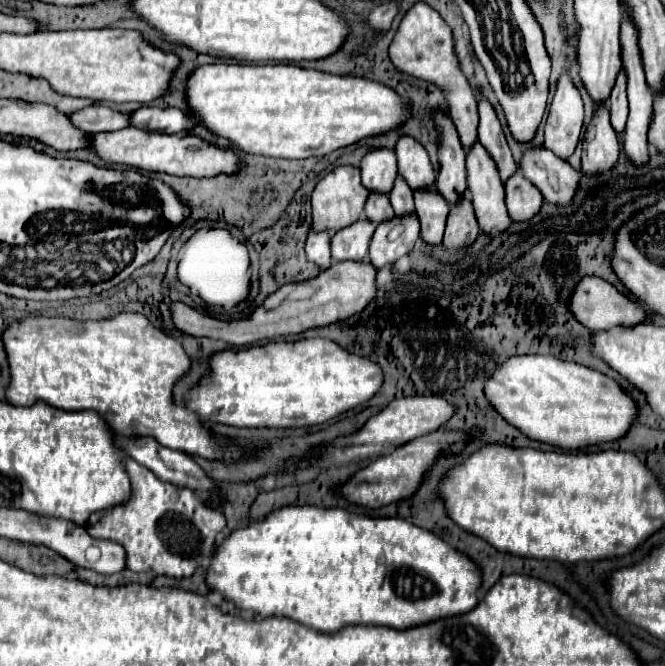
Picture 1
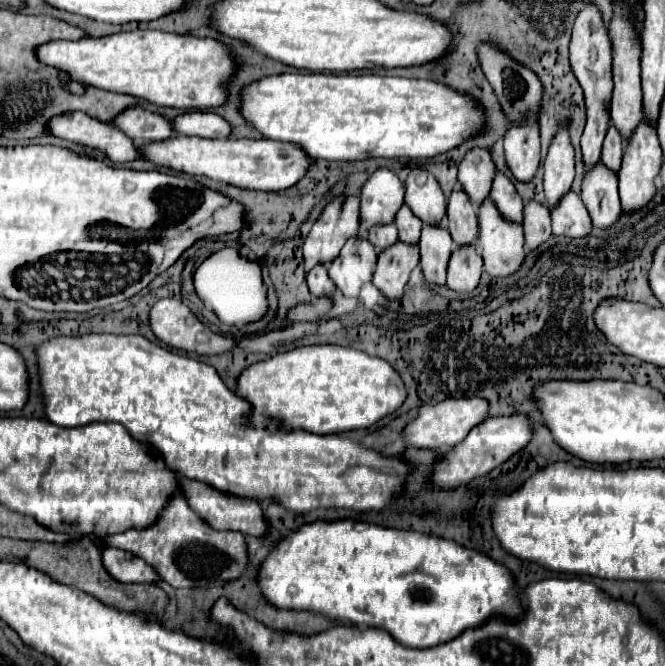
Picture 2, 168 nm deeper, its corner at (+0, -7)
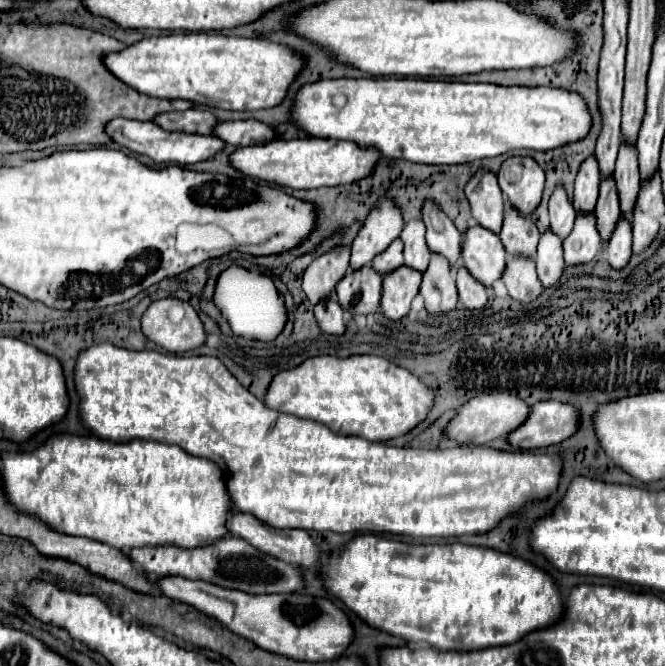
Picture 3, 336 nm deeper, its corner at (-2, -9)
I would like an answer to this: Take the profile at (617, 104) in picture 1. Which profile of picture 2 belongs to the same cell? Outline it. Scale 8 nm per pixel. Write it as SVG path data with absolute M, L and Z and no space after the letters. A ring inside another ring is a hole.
M611 124L607 130L607 136L605 136L605 142L603 142L601 162L605 162L605 166L609 166L617 172L617 168L621 166L621 152L623 152L621 132L615 128L615 124Z

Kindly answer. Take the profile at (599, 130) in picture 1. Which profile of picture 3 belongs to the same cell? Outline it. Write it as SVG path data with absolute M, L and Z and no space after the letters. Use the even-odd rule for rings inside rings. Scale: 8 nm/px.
M619 218L619 226L607 242L607 250L603 250L603 260L611 264L615 270L623 270L631 258L631 226L627 220Z

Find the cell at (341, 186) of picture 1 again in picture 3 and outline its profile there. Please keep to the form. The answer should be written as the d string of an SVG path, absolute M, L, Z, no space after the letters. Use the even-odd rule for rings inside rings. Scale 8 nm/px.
M349 248L327 252L311 262L303 276L303 290L311 304L331 300L337 282L349 270Z

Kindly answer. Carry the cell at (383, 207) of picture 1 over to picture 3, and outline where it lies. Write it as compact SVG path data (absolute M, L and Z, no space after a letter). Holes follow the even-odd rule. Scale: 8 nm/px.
M399 238L393 240L391 246L383 254L379 254L379 258L373 258L373 262L371 262L371 268L375 272L379 272L381 276L397 270L399 266L405 266L405 260L403 260L403 242Z

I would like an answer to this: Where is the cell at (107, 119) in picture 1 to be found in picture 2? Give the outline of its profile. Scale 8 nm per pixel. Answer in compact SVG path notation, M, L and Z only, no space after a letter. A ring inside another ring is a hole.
M127 108L111 120L133 142L147 144L149 140L167 140L173 136L171 120L143 108Z

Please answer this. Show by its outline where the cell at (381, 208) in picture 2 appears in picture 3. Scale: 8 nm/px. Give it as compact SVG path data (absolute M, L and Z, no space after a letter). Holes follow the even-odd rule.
M381 202L371 212L371 218L359 230L353 246L351 246L351 270L359 270L369 266L371 260L381 254L403 230L403 218L399 218L399 210L391 206L391 202Z

